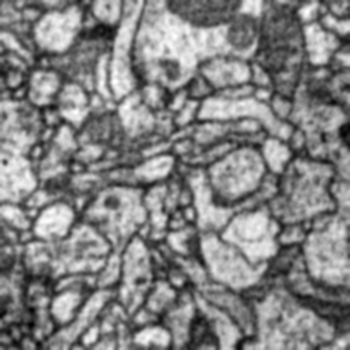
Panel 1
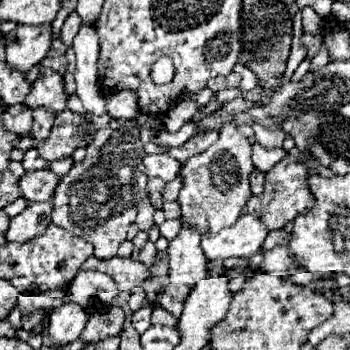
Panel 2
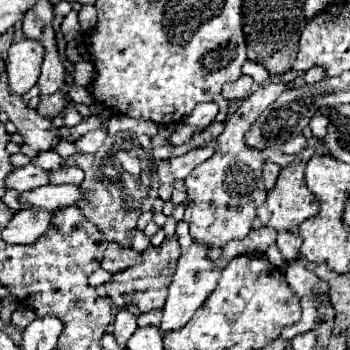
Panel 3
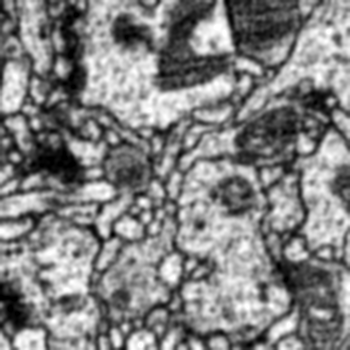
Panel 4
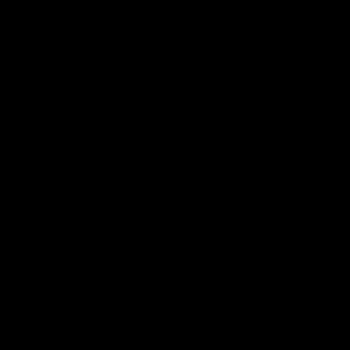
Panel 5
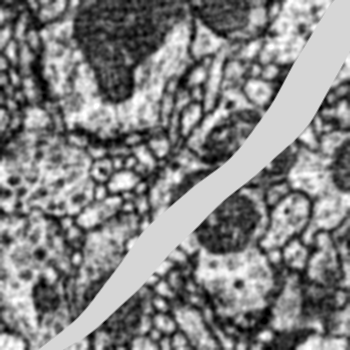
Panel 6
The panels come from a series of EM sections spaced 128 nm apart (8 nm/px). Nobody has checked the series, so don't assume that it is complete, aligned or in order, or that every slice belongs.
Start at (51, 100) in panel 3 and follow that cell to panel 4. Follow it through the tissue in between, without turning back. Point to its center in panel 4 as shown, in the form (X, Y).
(39, 91)

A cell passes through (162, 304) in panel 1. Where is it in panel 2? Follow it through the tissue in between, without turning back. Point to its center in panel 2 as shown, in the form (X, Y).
(129, 275)

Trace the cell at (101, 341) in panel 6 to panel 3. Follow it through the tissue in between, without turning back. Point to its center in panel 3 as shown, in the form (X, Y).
(146, 285)

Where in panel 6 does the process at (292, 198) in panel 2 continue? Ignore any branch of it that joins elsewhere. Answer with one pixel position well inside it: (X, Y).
(288, 219)

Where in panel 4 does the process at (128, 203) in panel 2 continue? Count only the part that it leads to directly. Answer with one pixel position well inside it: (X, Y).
(128, 168)

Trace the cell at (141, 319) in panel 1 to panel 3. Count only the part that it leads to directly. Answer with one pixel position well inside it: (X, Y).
(152, 318)

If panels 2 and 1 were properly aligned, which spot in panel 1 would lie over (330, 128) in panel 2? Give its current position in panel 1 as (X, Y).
(343, 128)

